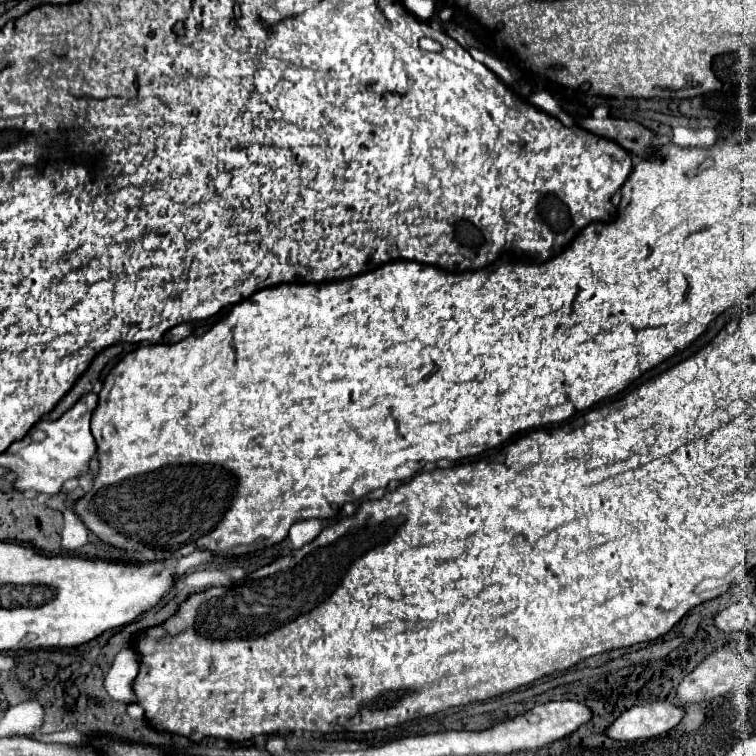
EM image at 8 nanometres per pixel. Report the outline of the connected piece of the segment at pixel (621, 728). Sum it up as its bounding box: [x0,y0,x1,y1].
[606,701,682,741]

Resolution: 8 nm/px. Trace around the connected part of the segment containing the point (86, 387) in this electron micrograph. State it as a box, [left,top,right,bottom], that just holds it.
[48,343,122,419]

